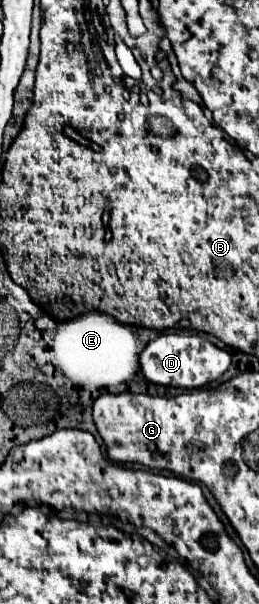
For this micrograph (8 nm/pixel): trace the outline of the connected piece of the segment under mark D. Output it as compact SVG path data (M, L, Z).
M174 333L158 335L140 353L142 373L148 381L182 389L198 389L210 381L216 381L230 367L230 363L232 363L230 353L218 349L214 343L210 343L200 335L174 335Z

